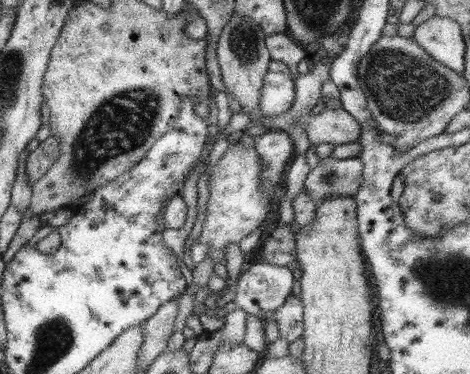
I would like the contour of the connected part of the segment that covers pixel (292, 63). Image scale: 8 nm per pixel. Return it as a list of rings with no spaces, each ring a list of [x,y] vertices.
[[[273,33],[265,35],[265,47],[272,61],[286,64],[292,76],[296,77],[296,63],[301,59],[310,59],[309,53],[302,49],[301,45],[292,40],[287,33]]]

